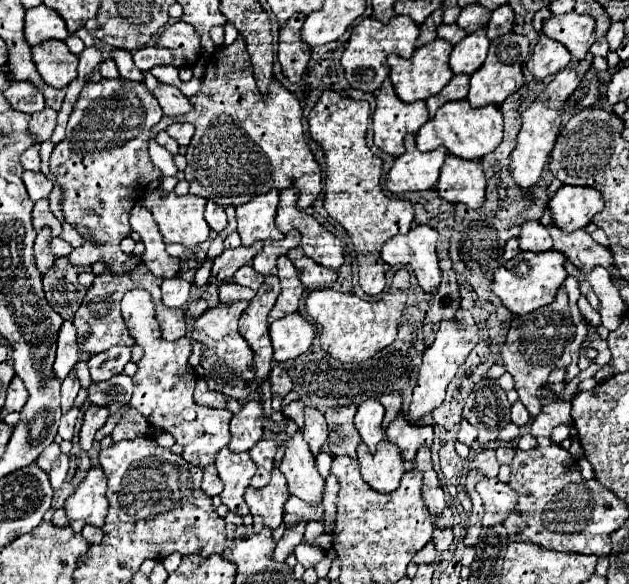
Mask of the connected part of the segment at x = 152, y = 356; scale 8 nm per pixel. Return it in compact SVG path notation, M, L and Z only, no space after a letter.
M130 290L122 298L122 316L136 344L142 346L144 356L138 362L138 372L132 376L134 394L130 398L130 408L136 408L150 424L150 428L158 432L168 432L174 440L184 448L182 458L190 464L202 464L204 478L202 490L208 496L216 496L222 492L222 480L214 466L214 456L220 448L230 444L230 420L232 414L228 410L214 410L206 406L198 406L192 400L196 370L188 364L188 356L192 354L192 344L188 338L180 338L176 342L166 342L160 334L160 326L154 318L154 304L146 290Z

